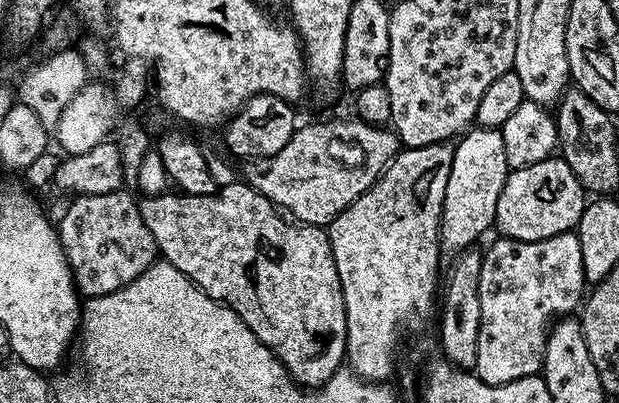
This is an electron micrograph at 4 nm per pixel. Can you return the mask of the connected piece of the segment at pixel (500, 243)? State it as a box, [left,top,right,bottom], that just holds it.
[474,231,586,385]

